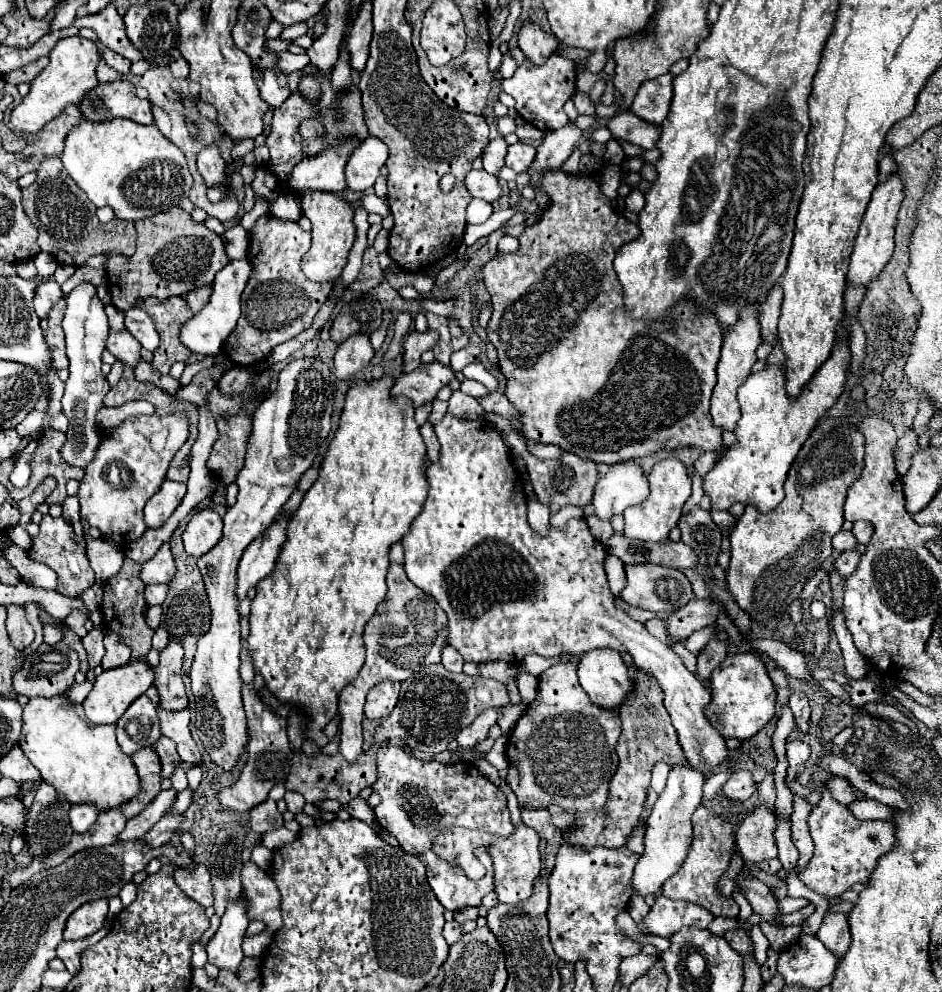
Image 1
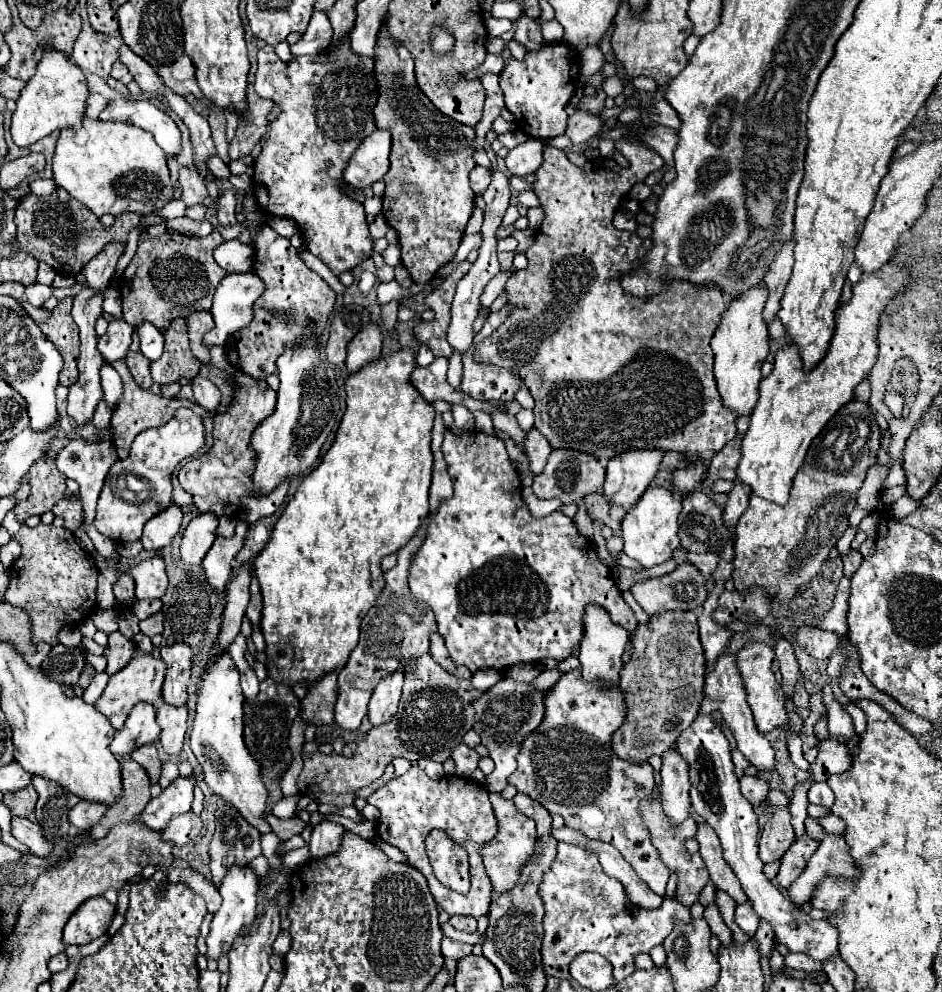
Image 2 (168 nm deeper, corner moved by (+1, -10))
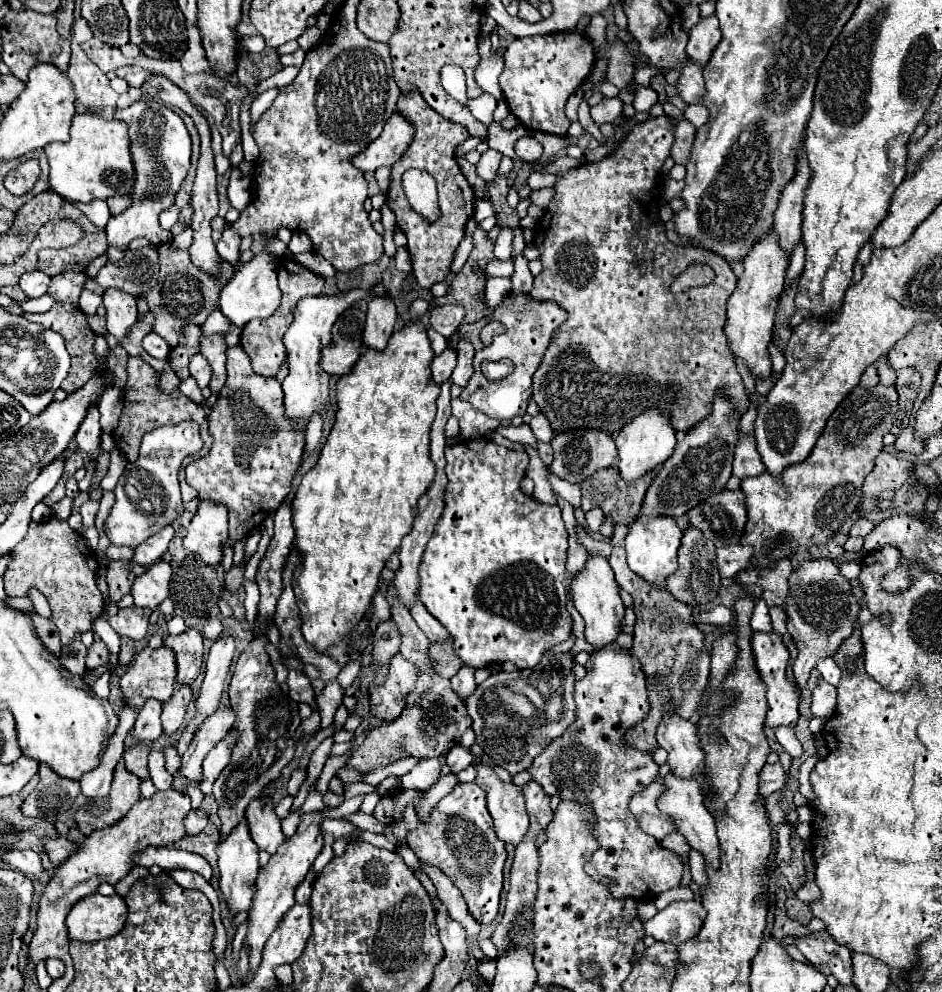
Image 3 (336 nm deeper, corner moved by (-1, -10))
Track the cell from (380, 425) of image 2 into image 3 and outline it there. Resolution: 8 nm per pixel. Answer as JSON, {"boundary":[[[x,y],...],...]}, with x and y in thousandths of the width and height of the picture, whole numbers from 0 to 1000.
{"boundary":[[[435,326],[418,334],[410,352],[386,352],[376,372],[357,386],[359,416],[352,436],[340,457],[338,467],[329,473],[310,503],[310,531],[314,541],[310,553],[316,555],[310,592],[314,598],[321,640],[344,658],[352,650],[361,650],[380,632],[395,610],[401,594],[403,576],[410,564],[423,555],[427,541],[439,529],[444,503],[452,499],[461,485],[461,467],[456,463],[456,430],[463,420],[463,402],[467,390],[456,380],[456,364],[461,356],[452,332],[446,326]]]}

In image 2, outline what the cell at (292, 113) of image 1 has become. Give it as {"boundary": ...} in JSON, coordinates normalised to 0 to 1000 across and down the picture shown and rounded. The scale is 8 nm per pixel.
{"boundary":[[[365,37],[365,41],[361,41],[361,45],[357,45],[357,49],[352,49],[352,45],[340,53],[340,55],[323,55],[323,57],[314,57],[306,64],[301,64],[293,53],[291,53],[291,47],[289,45],[282,45],[280,49],[274,51],[274,72],[272,72],[272,80],[270,80],[270,92],[278,98],[278,100],[289,100],[295,108],[297,108],[297,114],[295,118],[287,124],[287,134],[285,134],[285,140],[280,142],[278,146],[278,154],[276,158],[270,162],[270,199],[274,203],[274,207],[285,213],[287,217],[293,217],[293,219],[304,219],[304,221],[312,221],[314,227],[316,227],[316,233],[323,237],[323,247],[325,251],[335,257],[338,261],[342,261],[350,271],[352,275],[359,279],[361,275],[369,273],[369,271],[376,271],[380,269],[384,263],[389,263],[395,253],[397,253],[397,243],[393,239],[393,233],[391,233],[391,223],[389,223],[389,217],[386,217],[386,209],[384,205],[380,205],[378,201],[369,199],[369,195],[365,193],[365,186],[367,182],[363,182],[363,172],[369,164],[369,160],[374,158],[374,154],[378,152],[378,148],[382,146],[382,142],[391,136],[395,136],[399,132],[399,126],[397,126],[397,118],[395,118],[395,110],[399,106],[399,98],[401,98],[401,86],[399,86],[399,78],[397,78],[397,57],[382,57],[380,53],[374,53],[374,49],[369,49],[369,37]]]}

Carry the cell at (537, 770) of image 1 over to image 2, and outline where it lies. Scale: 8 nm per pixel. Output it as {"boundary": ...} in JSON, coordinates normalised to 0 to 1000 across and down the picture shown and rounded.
{"boundary":[[[616,672],[603,676],[594,682],[594,686],[584,695],[580,703],[580,723],[567,741],[556,745],[556,751],[550,761],[550,775],[539,785],[552,799],[561,799],[567,807],[575,809],[584,820],[592,820],[601,826],[601,832],[618,838],[624,846],[641,848],[652,852],[660,864],[671,872],[675,882],[701,904],[707,900],[707,890],[711,876],[701,866],[696,854],[690,848],[686,834],[682,832],[682,824],[677,820],[679,807],[694,793],[694,777],[688,767],[669,769],[658,763],[648,753],[650,739],[662,729],[665,723],[665,707],[656,695],[633,695],[631,691],[620,691],[620,682]]]}

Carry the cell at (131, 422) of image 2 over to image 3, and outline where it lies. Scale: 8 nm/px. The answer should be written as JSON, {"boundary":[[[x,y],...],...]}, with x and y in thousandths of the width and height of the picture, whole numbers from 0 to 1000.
{"boundary":[[[136,360],[136,368],[134,368],[134,374],[136,374],[136,384],[132,388],[132,412],[130,412],[130,420],[127,420],[127,426],[125,430],[121,432],[119,441],[123,445],[123,451],[134,459],[134,463],[138,467],[144,465],[146,461],[146,453],[149,453],[149,445],[155,436],[168,432],[168,430],[174,430],[174,428],[187,428],[195,422],[202,422],[202,424],[208,424],[212,428],[212,436],[214,436],[214,443],[217,443],[217,451],[201,461],[197,461],[193,466],[192,474],[190,476],[190,485],[192,492],[193,505],[195,507],[202,507],[204,503],[208,503],[208,495],[199,488],[196,482],[196,472],[200,467],[217,461],[223,453],[225,453],[225,439],[223,439],[223,432],[221,432],[221,422],[219,422],[219,412],[210,406],[206,406],[202,400],[193,398],[191,394],[185,394],[183,398],[172,398],[172,394],[168,394],[166,390],[166,384],[168,384],[168,376],[163,376],[163,372],[159,372],[159,368],[155,364],[151,364],[149,360]]]}

